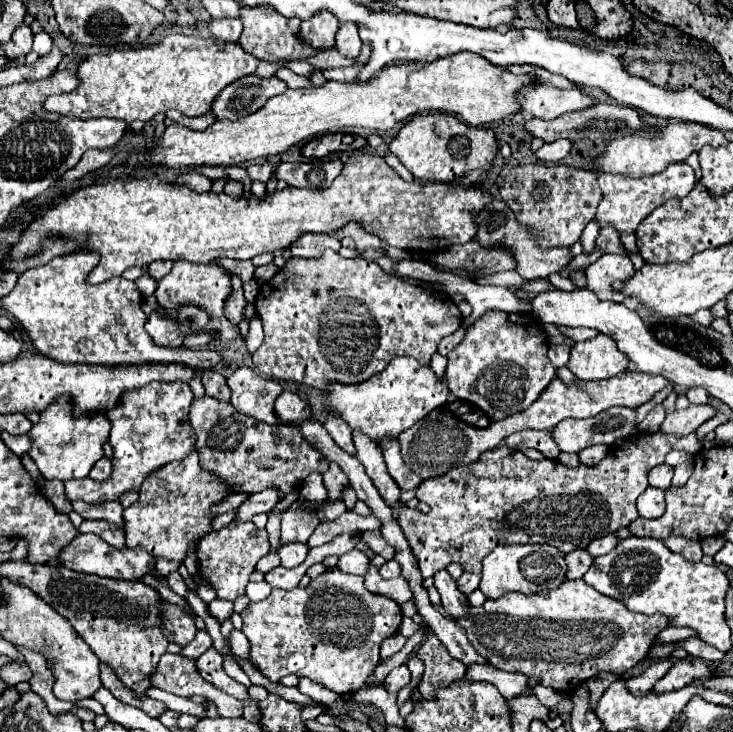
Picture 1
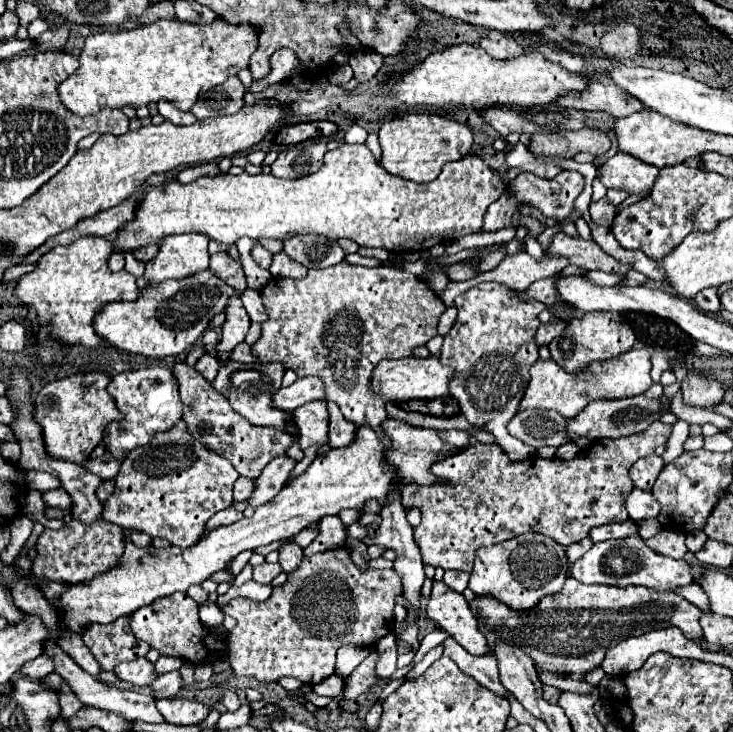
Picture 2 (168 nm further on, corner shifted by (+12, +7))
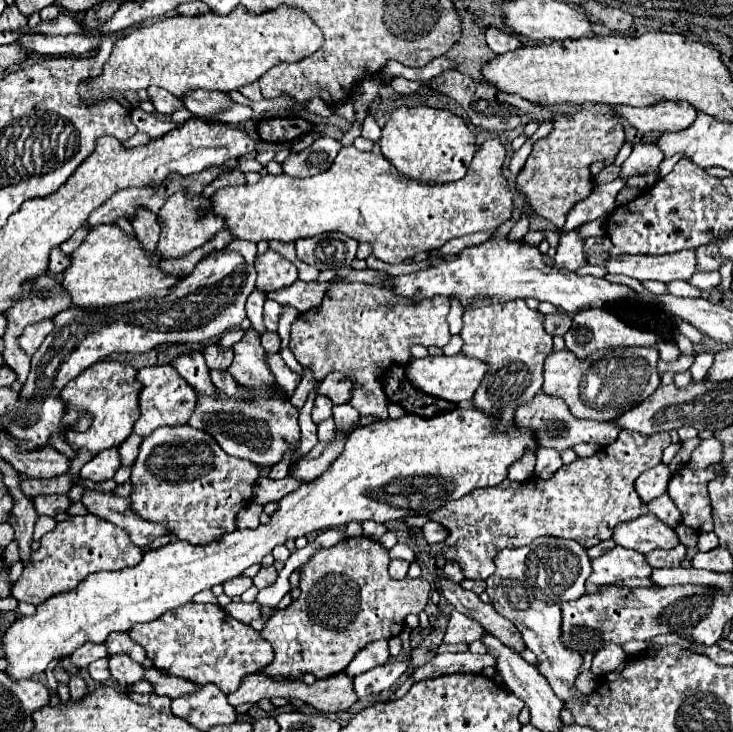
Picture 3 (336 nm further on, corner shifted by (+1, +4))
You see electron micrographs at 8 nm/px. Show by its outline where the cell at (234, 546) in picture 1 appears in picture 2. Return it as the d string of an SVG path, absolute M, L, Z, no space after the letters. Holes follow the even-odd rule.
M228 507L228 509L222 509L220 513L216 513L214 517L208 519L208 525L206 525L206 533L220 527L220 525L230 525L230 523L236 523L240 521L244 515L240 511L236 511L234 507Z

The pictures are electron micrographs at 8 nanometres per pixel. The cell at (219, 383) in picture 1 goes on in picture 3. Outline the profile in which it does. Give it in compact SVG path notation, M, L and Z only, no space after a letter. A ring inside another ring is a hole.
M209 344L203 350L203 356L209 370L227 370L233 360L233 350L219 350L215 344Z

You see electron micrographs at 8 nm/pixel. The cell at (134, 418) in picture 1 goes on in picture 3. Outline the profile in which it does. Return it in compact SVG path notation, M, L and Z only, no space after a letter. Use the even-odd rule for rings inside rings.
M171 364L165 366L151 366L143 368L137 372L137 380L141 382L141 392L139 392L139 410L141 418L135 422L133 432L141 438L147 438L153 430L161 426L183 426L191 418L195 404L197 404L197 394L193 388L175 372Z

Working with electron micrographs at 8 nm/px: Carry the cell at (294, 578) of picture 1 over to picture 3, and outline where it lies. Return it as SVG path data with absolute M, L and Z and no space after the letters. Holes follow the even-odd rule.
M267 566L267 568L261 568L261 570L257 572L257 576L253 578L253 584L255 584L257 588L267 588L267 586L275 584L275 580L277 580L277 570L275 570L275 566Z

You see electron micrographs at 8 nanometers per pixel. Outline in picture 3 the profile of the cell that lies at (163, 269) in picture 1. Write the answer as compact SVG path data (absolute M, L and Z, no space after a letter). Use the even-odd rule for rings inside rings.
M139 208L139 216L131 220L139 244L145 248L147 254L153 254L157 250L157 240L161 234L161 226L157 222L157 216L153 212L147 212L145 208Z

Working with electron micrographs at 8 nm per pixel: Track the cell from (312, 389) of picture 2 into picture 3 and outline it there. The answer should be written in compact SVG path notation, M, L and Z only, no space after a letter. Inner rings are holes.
M331 372L317 384L317 396L327 396L333 404L349 402L351 398L351 380L339 376L339 372Z

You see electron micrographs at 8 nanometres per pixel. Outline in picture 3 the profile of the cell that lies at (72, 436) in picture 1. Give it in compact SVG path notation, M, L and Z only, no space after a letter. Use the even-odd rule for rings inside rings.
M97 362L83 370L61 390L61 398L65 402L63 434L67 444L75 448L85 448L91 456L99 454L105 448L117 448L131 434L131 428L139 418L137 396L139 382L135 380L135 368L131 366L123 366L119 362ZM85 414L93 420L91 428L87 432L77 432L73 424Z

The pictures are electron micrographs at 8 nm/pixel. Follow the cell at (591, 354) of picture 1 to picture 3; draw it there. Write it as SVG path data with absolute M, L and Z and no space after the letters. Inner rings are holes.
M589 308L583 312L577 312L573 316L573 326L569 328L569 332L563 336L565 338L565 346L569 352L573 352L579 358L585 358L589 354L593 354L595 350L601 348L617 348L617 346L653 346L657 342L657 336L653 332L641 332L637 328L627 326L625 322L621 322L615 314L607 312L605 308Z

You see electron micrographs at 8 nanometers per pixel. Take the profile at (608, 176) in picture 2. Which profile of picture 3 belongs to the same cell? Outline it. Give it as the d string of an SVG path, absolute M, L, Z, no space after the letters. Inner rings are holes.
M635 144L631 156L621 164L619 180L657 172L661 162L663 162L663 154L659 152L659 148L655 148L655 144Z

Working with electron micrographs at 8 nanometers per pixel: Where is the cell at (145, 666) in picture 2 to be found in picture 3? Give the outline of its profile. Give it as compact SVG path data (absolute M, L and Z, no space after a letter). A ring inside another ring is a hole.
M123 654L109 658L109 670L111 670L113 680L117 680L119 684L125 684L125 686L139 682L145 676L145 668Z

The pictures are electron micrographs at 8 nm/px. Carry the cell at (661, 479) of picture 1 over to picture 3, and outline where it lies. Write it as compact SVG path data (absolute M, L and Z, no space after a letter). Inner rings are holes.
M657 464L651 470L643 472L637 480L635 480L635 490L641 496L643 502L649 502L661 494L665 494L667 490L667 482L671 480L671 470L667 464Z

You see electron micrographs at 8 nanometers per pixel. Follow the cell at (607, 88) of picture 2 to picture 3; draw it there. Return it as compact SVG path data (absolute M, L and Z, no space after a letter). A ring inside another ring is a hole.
M659 100L657 104L651 104L645 108L613 106L613 110L623 120L627 120L633 128L637 128L641 134L665 132L665 130L679 132L687 128L697 116L697 110L691 104L671 102L671 100Z

